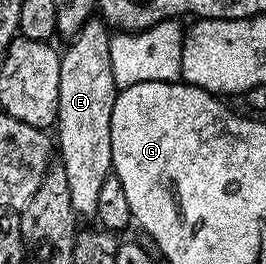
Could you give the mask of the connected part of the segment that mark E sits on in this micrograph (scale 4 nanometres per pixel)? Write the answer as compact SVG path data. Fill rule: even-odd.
M99 18L89 19L88 24L69 43L72 44L63 48L60 56L54 135L58 140L58 159L60 155L59 162L66 173L66 185L70 185L70 201L77 216L92 217L98 209L98 192L106 177L113 174L110 117L114 113L118 88L111 69L111 38Z

